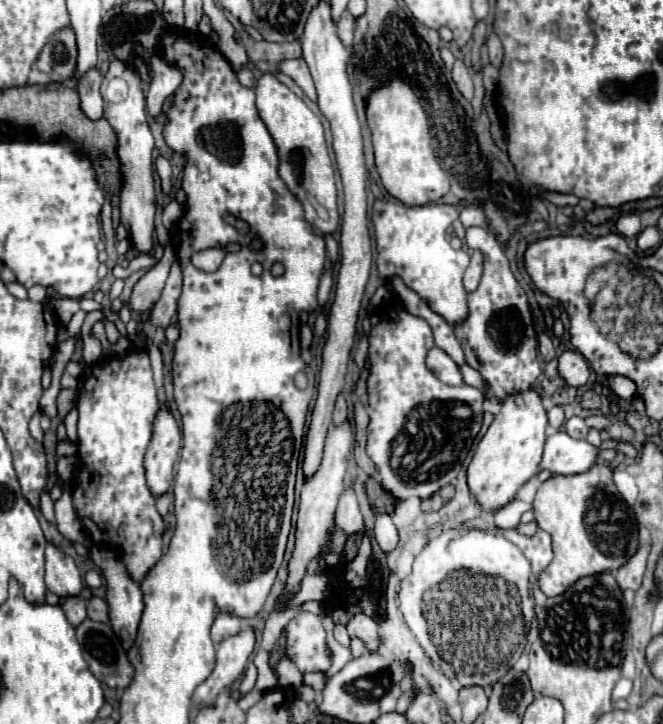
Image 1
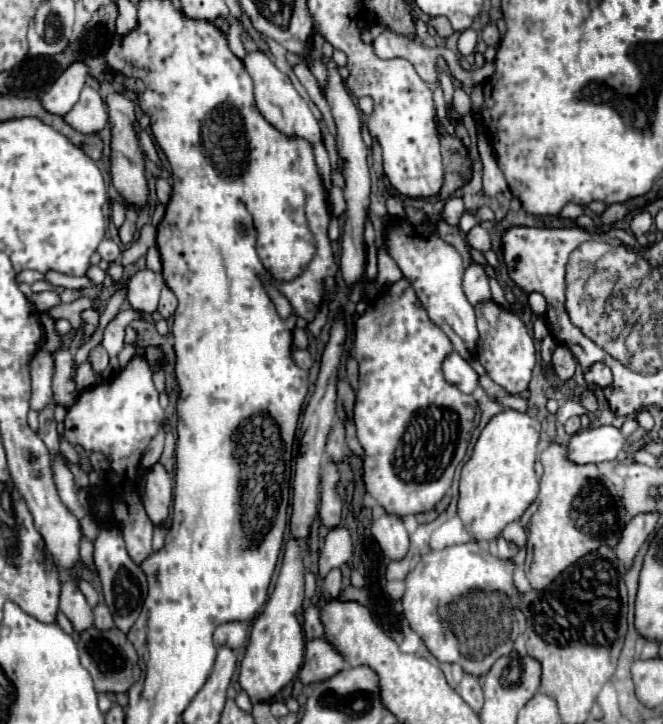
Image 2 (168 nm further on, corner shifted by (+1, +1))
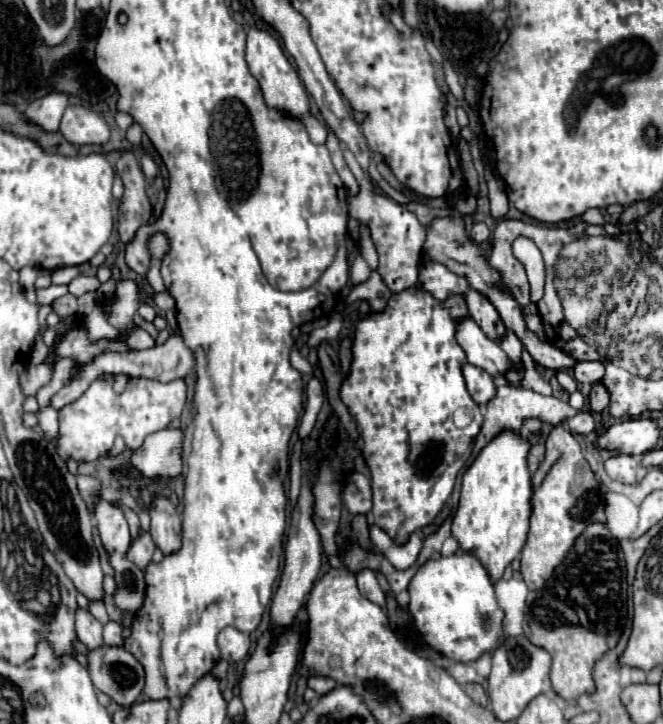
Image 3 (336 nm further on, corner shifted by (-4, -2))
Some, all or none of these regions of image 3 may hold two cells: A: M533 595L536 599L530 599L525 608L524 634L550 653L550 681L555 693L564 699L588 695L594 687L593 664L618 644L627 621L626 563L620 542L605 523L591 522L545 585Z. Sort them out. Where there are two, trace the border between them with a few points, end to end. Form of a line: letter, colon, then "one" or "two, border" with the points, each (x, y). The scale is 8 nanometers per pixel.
A: one

